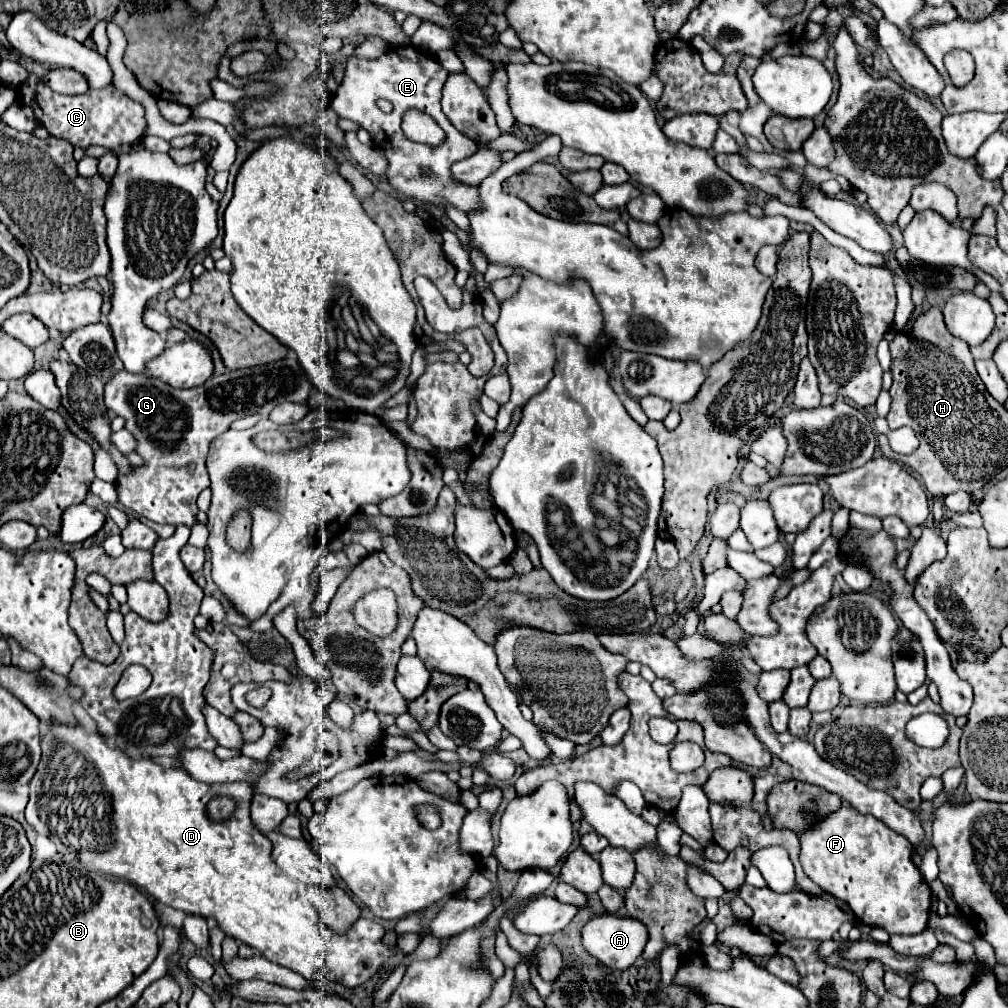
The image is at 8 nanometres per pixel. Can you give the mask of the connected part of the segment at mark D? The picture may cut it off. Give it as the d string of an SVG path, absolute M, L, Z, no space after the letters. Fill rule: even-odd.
M81 724L47 726L41 738L41 750L43 756L37 774L31 778L31 800L25 818L39 834L47 834L55 842L59 854L75 854L81 862L93 864L103 874L145 888L171 908L215 920L227 936L257 948L267 960L295 970L309 982L331 980L355 988L371 980L381 964L395 956L393 946L383 944L385 930L377 922L359 918L347 934L333 934L319 924L315 908L295 892L295 880L287 878L273 862L269 838L253 826L249 814L249 782L213 786L193 780L183 768L163 768L149 758L129 760L123 750L109 748L101 734L89 734ZM217 794L231 796L239 802L237 812L227 822L211 822L203 814L205 804Z

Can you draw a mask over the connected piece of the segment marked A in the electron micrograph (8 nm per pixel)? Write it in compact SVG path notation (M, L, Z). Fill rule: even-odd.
M605 914L605 916L593 918L583 928L583 946L585 946L585 950L591 956L595 956L599 962L603 962L607 968L613 968L613 970L629 968L641 956L641 952L647 944L647 938L649 938L649 932L647 932L645 924L635 920L635 918L629 918L629 916Z

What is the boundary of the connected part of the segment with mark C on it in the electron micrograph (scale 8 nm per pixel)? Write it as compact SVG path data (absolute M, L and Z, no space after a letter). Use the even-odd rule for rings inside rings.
M31 76L19 88L25 94L25 102L33 106L37 122L55 138L67 140L73 146L103 146L103 148L117 148L121 144L129 144L139 140L145 130L145 108L131 100L127 94L117 90L115 86L107 86L105 90L87 90L85 94L65 96L53 92L47 84L43 84L37 76Z

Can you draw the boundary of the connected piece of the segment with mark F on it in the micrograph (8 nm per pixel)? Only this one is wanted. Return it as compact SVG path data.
M841 806L797 836L805 874L827 894L847 902L861 924L907 936L927 928L931 890L911 860L913 844L905 836L877 818L853 810L853 806Z

